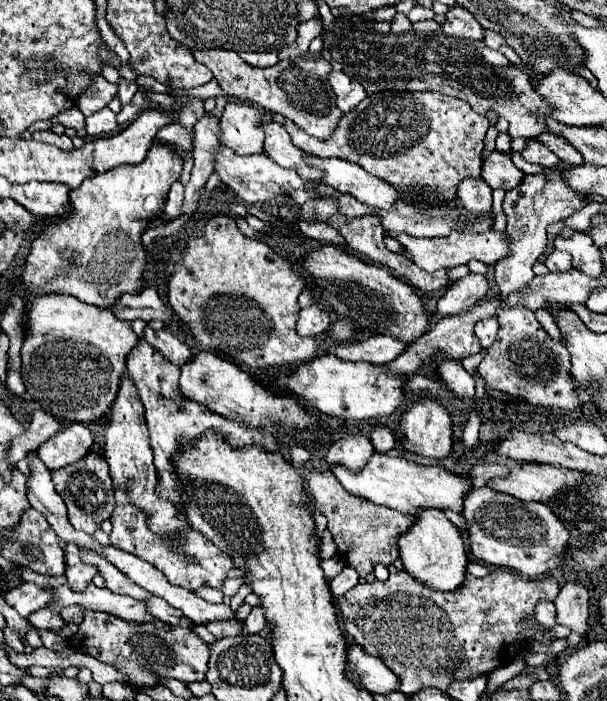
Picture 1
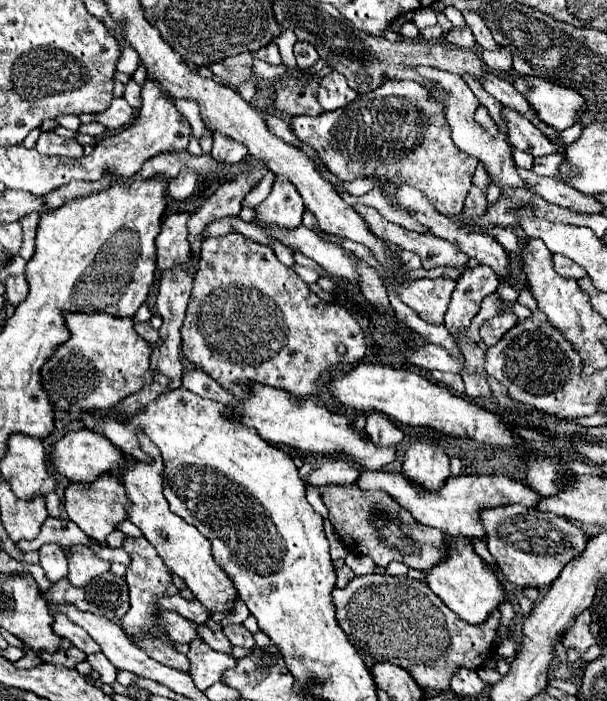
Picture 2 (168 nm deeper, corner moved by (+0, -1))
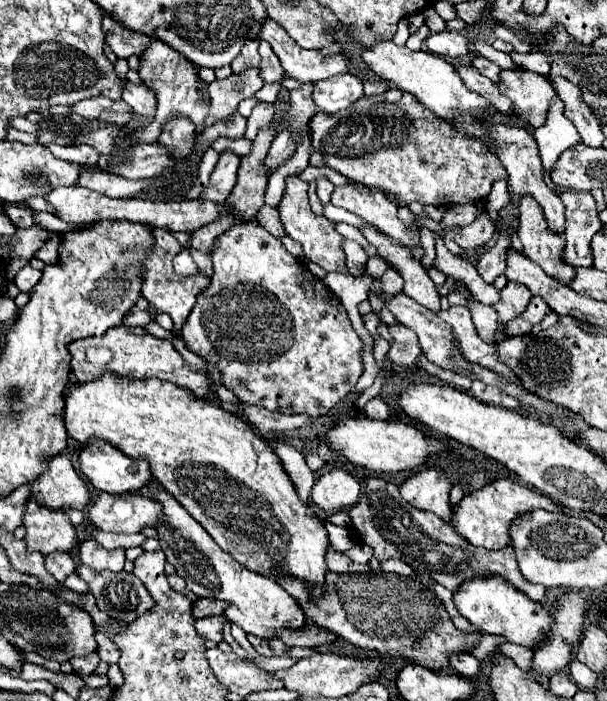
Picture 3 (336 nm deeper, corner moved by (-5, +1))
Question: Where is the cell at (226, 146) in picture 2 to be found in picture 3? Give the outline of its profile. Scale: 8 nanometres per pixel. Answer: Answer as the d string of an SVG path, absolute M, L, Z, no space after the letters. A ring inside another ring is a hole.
M223 152L219 156L215 170L211 172L209 186L201 192L201 198L211 202L225 202L237 182L237 170L239 170L239 156L235 156L233 152Z

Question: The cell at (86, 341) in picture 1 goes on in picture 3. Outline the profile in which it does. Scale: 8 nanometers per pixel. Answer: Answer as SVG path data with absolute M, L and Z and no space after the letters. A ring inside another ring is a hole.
M115 326L103 336L93 336L87 340L77 340L67 344L71 354L71 370L77 382L89 382L101 378L105 372L115 376L133 376L133 378L159 378L177 384L179 388L189 390L195 398L205 398L211 390L211 382L205 372L193 370L185 364L183 356L173 348L169 340L161 340L145 332L143 328Z

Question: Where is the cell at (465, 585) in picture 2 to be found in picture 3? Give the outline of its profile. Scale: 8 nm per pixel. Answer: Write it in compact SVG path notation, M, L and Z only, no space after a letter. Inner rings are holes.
M499 576L475 578L465 582L461 590L453 594L453 602L459 614L465 616L481 632L503 636L507 642L525 646L529 650L539 646L553 626L553 618L547 614L547 610L541 604L529 600L523 592L515 590L515 586L511 586L507 580Z

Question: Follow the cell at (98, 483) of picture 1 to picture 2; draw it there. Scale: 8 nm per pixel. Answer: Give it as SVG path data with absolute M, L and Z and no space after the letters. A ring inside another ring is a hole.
M102 474L98 480L90 482L90 484L78 484L72 482L66 490L64 490L64 510L68 514L68 518L72 522L78 524L78 528L82 528L82 532L86 532L90 538L104 542L104 538L116 530L116 524L126 520L126 490L120 484L120 480L112 474Z

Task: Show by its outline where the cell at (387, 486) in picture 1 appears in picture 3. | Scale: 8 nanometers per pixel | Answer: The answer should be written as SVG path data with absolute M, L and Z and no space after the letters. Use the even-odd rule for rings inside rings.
M495 480L487 486L483 486L481 490L467 494L459 506L453 508L451 514L451 526L465 536L473 546L483 546L489 550L499 550L499 548L507 548L511 544L509 538L509 528L513 524L515 518L519 518L525 512L533 512L533 510L547 510L547 512L563 512L561 506L557 502L553 502L551 498L547 498L541 492L535 492L533 488L521 486L513 480Z

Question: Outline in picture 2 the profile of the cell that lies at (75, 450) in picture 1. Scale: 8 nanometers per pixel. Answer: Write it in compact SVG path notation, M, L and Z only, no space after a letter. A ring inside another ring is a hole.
M78 430L78 432L70 432L70 434L62 436L54 444L52 454L50 454L50 462L58 474L66 476L72 482L92 482L100 474L110 472L114 468L120 468L124 458L122 458L122 452L110 440L106 440L106 436L90 432L90 430Z

